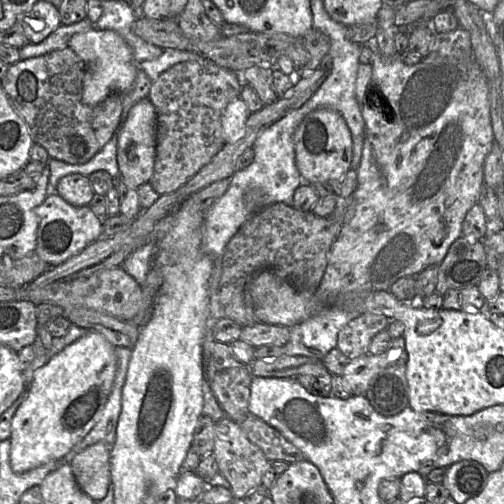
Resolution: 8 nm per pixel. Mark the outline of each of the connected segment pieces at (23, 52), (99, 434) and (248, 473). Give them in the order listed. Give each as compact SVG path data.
M87 18L71 25L60 25L54 32L37 44L27 44L19 49L20 60L26 60L48 54L68 47L71 37L77 33L87 32L94 28L94 23Z
M117 367L115 380L107 399L102 415L95 426L90 430L90 435L80 441L84 449L98 442L105 442L112 447L118 419L121 413L122 389L125 383L127 370Z
M228 417L216 423L213 454L218 470L229 482L235 500L243 499L261 486L262 477L271 463L262 450L249 440L239 424Z

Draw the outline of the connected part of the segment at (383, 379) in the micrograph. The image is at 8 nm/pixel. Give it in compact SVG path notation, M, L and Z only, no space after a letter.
M396 363L380 371L370 382L364 397L380 415L391 417L408 406L405 363Z

